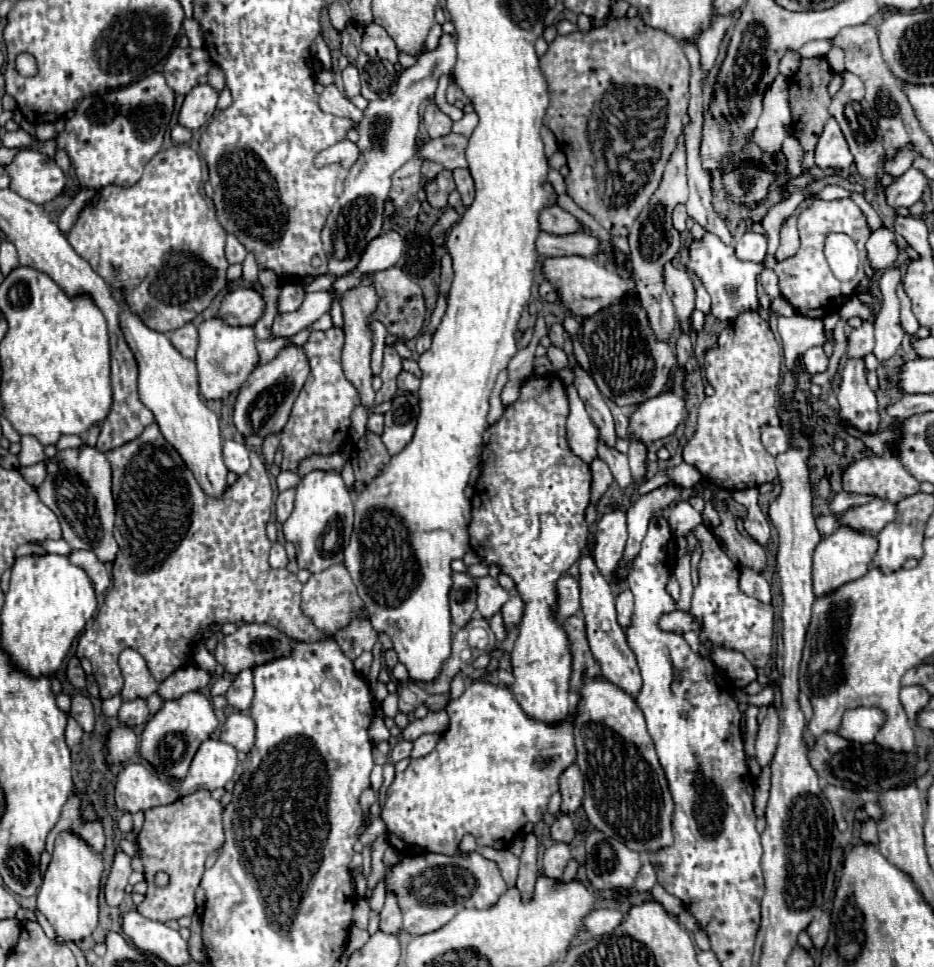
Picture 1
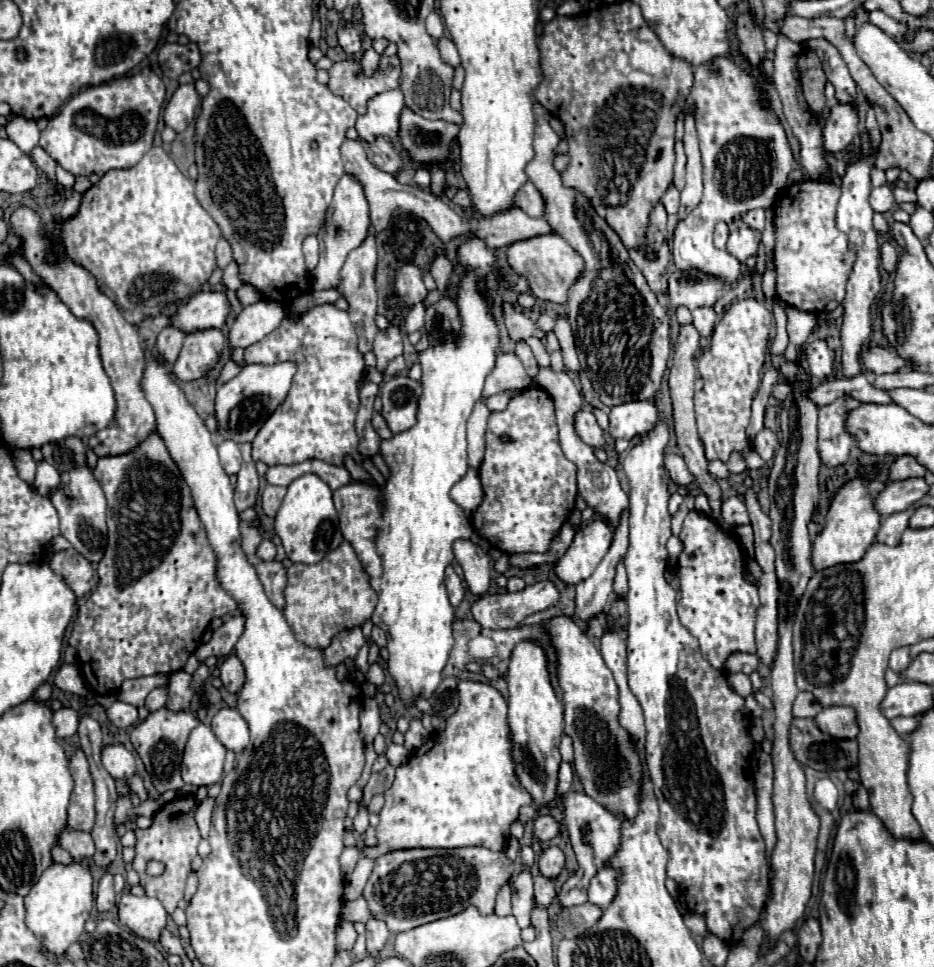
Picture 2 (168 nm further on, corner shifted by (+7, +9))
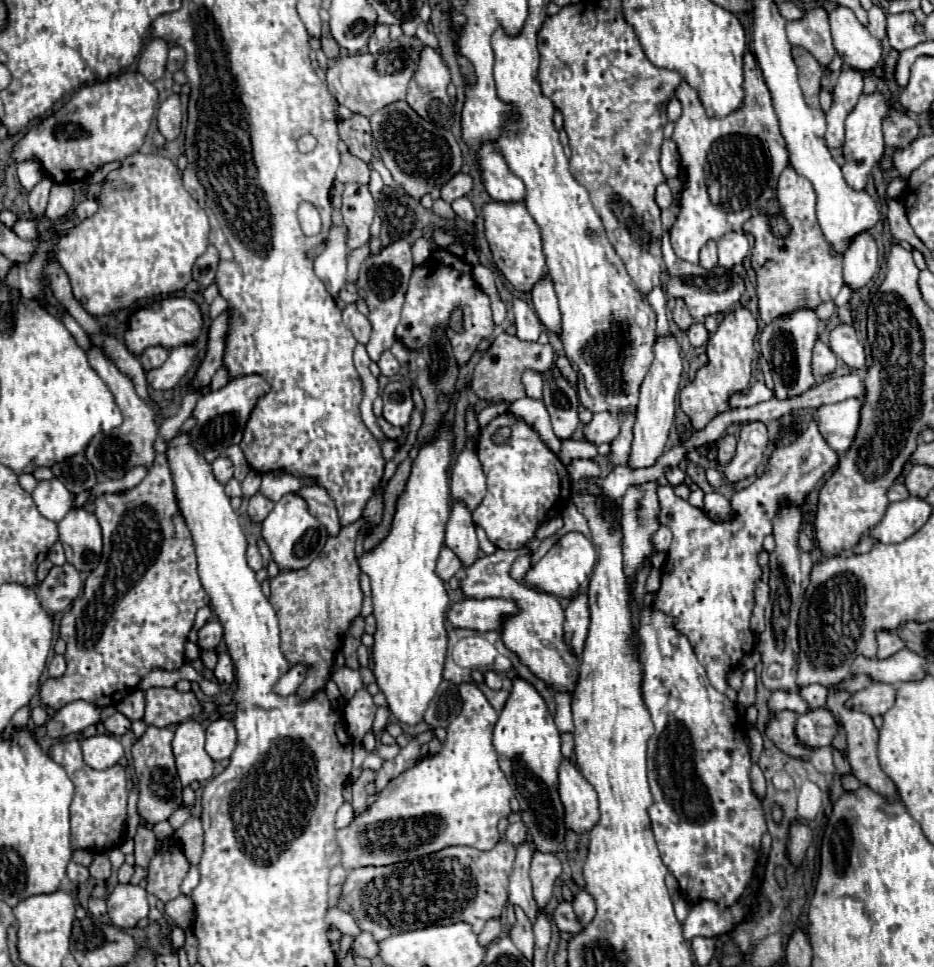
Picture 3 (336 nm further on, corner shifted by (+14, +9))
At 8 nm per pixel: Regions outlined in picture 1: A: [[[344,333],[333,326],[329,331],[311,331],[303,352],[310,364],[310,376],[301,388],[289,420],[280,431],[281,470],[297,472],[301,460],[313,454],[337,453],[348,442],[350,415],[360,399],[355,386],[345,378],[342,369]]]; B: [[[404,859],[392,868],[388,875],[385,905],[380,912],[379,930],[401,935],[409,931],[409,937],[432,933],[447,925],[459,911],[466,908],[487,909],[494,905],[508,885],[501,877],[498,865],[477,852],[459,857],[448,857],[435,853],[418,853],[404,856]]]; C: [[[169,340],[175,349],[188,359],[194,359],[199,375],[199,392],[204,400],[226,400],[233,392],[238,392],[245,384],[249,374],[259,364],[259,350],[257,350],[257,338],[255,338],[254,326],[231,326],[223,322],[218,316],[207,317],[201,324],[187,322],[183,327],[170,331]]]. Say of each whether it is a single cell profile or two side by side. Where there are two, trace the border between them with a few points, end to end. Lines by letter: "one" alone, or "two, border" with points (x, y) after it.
A: one
B: two, border (387, 890), (390, 889), (395, 894), (398, 906), (402, 912), (401, 929), (403, 932)
C: two, border (197, 325), (197, 348), (194, 358)

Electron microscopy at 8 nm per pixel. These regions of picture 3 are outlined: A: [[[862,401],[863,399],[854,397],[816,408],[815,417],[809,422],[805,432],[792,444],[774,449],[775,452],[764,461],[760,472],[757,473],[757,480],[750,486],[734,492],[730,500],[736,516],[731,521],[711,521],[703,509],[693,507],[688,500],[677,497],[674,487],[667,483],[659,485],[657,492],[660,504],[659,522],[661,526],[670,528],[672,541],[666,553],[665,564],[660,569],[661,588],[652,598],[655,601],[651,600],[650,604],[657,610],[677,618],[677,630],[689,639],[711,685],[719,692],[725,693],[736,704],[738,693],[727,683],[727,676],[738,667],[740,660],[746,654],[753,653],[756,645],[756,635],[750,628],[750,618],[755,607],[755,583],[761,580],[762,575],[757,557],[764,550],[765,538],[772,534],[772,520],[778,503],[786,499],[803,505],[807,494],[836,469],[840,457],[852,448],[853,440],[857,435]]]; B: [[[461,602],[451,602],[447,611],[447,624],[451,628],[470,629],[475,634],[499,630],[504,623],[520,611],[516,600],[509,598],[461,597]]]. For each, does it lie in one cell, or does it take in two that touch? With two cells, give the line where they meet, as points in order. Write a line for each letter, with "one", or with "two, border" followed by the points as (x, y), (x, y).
A: two, border (815, 416), (818, 422), (817, 428), (822, 437), (839, 457)
B: one

